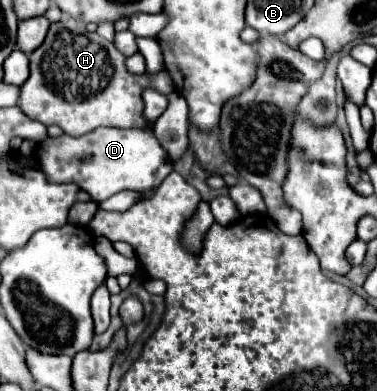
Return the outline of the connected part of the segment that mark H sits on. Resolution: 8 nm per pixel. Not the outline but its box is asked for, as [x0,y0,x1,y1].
[19,18,175,136]

